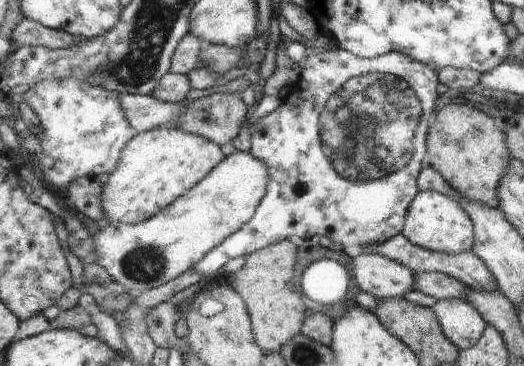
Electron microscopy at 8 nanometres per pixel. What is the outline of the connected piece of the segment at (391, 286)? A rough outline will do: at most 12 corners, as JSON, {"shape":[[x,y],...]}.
{"shape":[[377,253],[353,258],[361,292],[404,297],[414,271]]}

